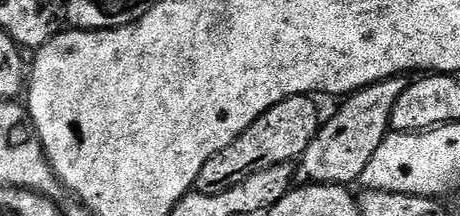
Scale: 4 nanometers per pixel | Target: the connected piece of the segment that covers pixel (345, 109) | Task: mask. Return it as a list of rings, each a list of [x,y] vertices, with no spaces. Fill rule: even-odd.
[[[392,76],[352,92],[330,117],[323,119],[316,133],[296,160],[296,180],[303,184],[340,184],[350,186],[357,181],[368,160],[388,133],[390,110],[406,88],[402,76]]]

